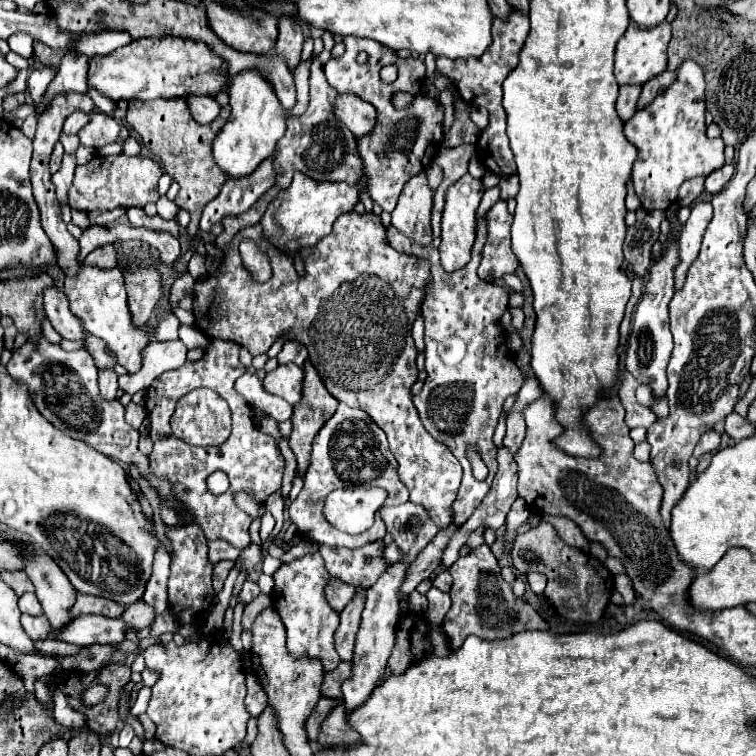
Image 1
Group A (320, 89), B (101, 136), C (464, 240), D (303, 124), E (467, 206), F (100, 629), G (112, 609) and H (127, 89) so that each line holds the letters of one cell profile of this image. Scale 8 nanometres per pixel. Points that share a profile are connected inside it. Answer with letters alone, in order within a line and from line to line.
A D
B
C E
F
G
H

